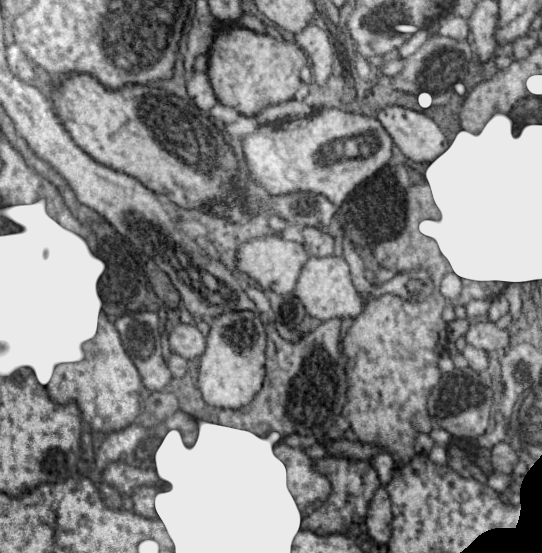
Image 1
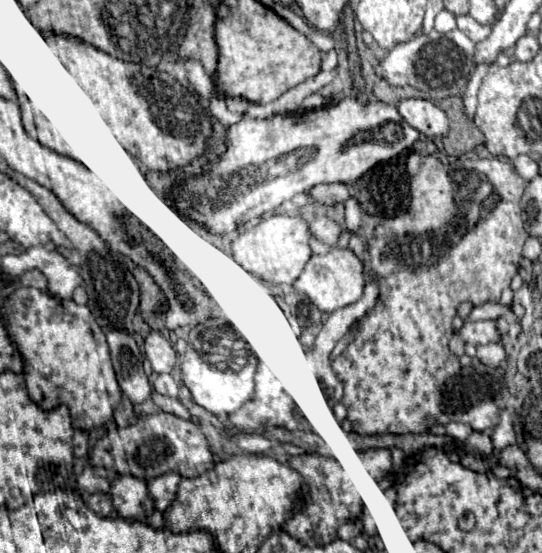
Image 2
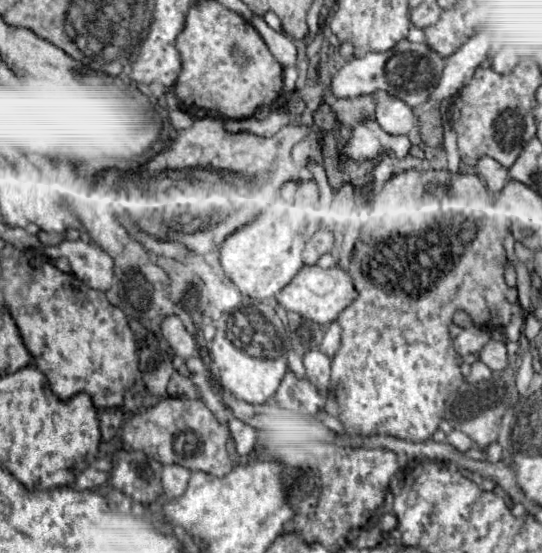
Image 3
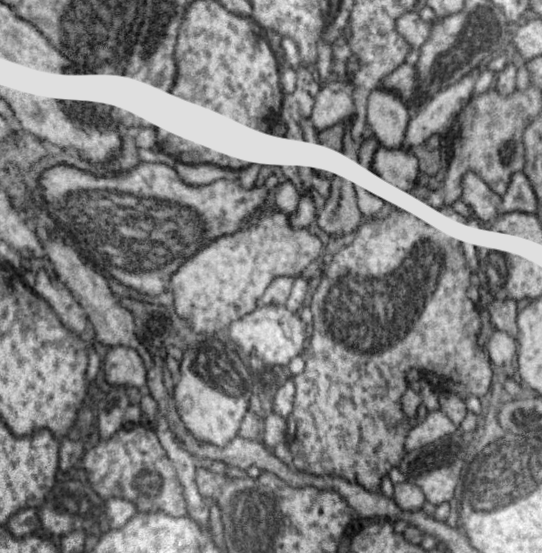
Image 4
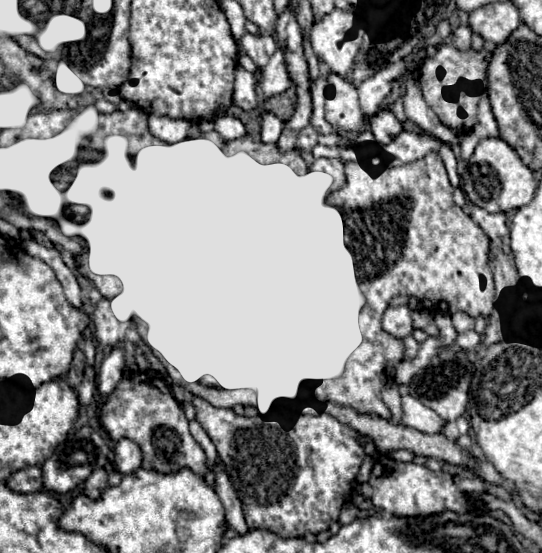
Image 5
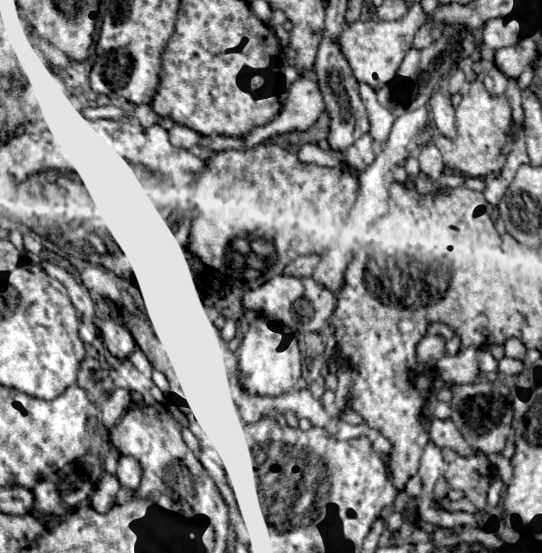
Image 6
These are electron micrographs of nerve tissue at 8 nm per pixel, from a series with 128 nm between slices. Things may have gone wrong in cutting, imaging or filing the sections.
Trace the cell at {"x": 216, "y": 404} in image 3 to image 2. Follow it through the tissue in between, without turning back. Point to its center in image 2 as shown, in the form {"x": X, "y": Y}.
{"x": 166, "y": 386}

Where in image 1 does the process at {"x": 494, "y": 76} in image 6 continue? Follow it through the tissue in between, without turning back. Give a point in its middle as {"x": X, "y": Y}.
{"x": 524, "y": 47}

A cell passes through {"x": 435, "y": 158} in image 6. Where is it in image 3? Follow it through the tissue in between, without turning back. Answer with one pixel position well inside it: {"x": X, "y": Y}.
{"x": 370, "y": 140}

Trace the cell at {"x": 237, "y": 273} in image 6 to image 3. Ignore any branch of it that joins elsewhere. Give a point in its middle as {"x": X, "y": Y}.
{"x": 263, "y": 257}

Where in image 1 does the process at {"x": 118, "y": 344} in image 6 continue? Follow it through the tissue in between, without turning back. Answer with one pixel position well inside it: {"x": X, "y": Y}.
{"x": 185, "y": 339}

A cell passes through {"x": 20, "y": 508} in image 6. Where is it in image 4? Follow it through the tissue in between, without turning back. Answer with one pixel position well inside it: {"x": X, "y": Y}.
{"x": 26, "y": 524}

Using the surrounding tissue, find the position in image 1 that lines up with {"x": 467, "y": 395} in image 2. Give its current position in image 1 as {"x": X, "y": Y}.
{"x": 458, "y": 402}

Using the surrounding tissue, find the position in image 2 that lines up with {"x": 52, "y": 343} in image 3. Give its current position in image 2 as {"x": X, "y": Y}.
{"x": 32, "y": 349}

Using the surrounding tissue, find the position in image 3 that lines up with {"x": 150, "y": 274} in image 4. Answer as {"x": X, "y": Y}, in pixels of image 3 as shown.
{"x": 183, "y": 243}

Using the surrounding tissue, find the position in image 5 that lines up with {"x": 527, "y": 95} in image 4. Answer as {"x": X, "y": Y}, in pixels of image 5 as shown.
{"x": 485, "y": 44}

